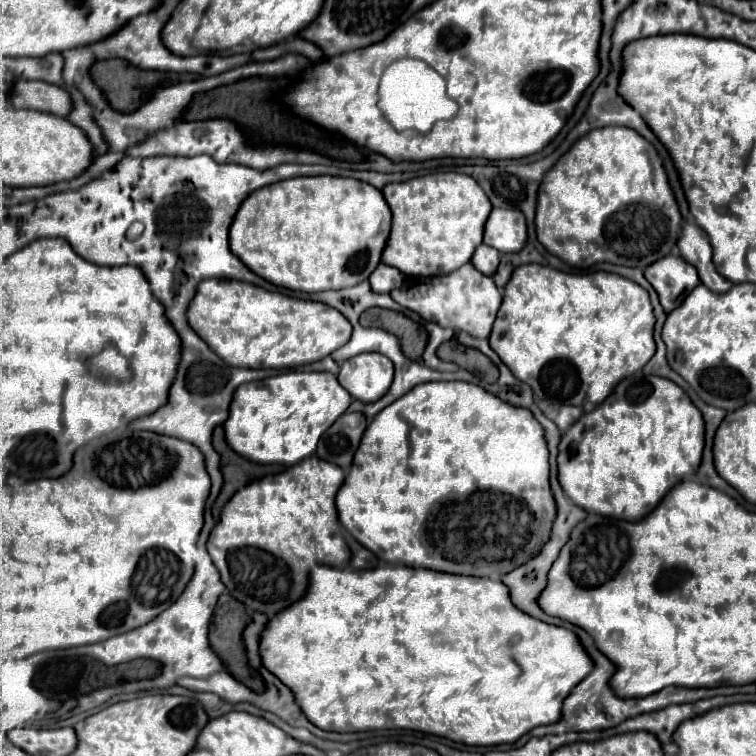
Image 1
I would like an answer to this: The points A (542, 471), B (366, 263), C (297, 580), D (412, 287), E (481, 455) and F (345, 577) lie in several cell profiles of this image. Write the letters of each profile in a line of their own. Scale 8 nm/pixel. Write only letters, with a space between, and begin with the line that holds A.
A E
B
C
D
F

